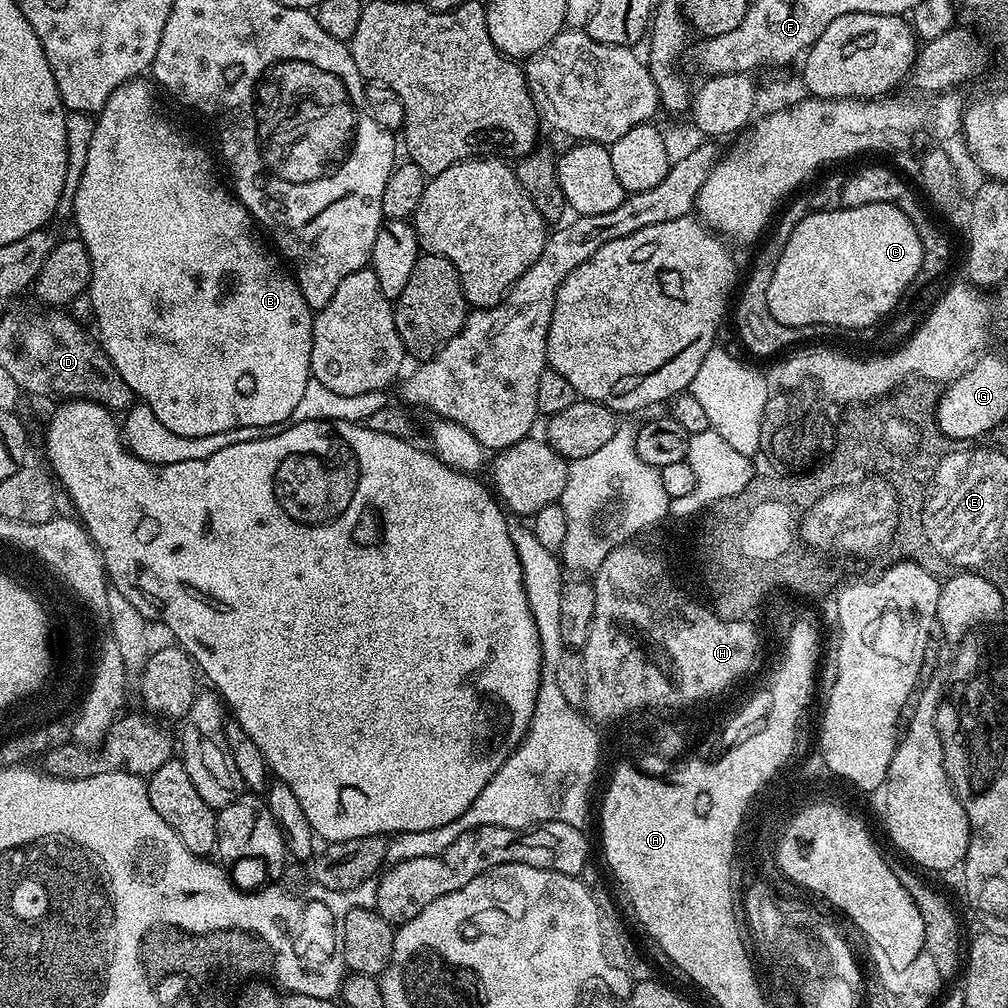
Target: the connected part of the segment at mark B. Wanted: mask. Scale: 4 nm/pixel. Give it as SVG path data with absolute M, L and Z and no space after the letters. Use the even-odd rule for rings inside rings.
M137 78L127 80L118 86L118 90L114 90L114 94L110 94L106 106L95 117L94 138L90 138L90 150L86 154L86 170L82 170L82 178L70 196L72 216L76 219L75 235L90 254L90 297L92 316L100 331L99 343L110 362L114 362L118 374L126 378L126 386L130 386L133 397L148 404L150 410L154 410L158 422L174 430L174 434L205 436L242 426L283 425L291 421L295 417L292 415L295 412L297 415L303 405L306 382L312 375L313 309L302 298L299 284L287 271L284 273L276 265L277 257L271 251L268 253L263 242L256 237L257 229L251 214L244 209L244 203L236 197L233 189L220 181L211 154L202 145L195 144L174 121L164 117L164 112L156 101L155 91L157 89L147 79Z

